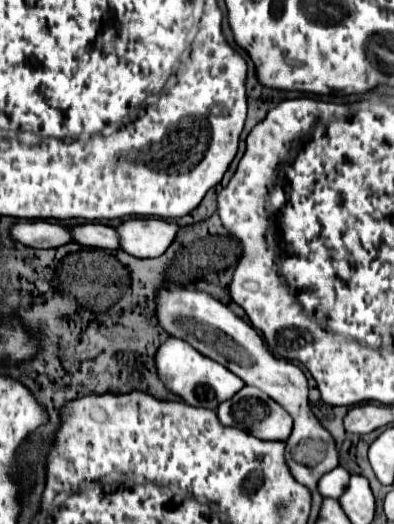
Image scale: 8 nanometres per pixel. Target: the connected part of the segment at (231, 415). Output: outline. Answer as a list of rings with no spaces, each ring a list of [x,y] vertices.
[[[244,386],[230,400],[222,402],[216,408],[216,414],[218,414],[220,424],[246,430],[248,434],[252,434],[252,436],[256,436],[260,440],[286,440],[288,434],[292,432],[292,418],[290,418],[290,414],[280,404],[276,404],[272,398],[268,398],[262,390],[252,388],[252,386]]]

